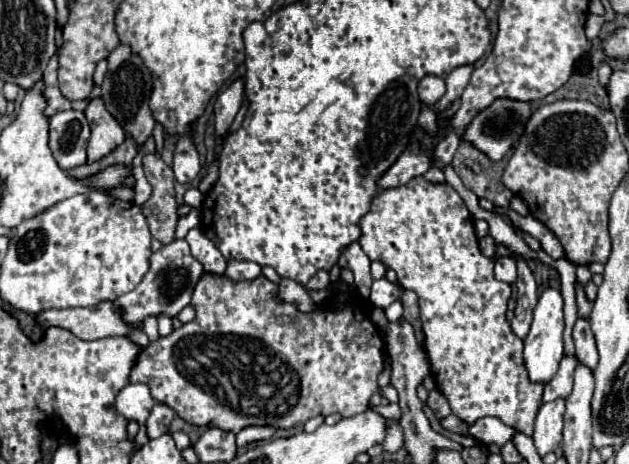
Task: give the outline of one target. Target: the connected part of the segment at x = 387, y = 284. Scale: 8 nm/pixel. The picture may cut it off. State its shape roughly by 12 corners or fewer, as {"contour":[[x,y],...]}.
{"contour":[[375,279],[369,301],[389,307],[401,297],[397,283]]}

